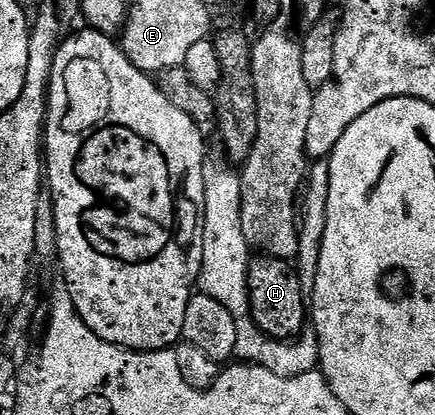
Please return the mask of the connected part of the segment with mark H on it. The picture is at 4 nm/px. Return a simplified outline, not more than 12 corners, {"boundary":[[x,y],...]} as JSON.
{"boundary":[[287,260],[248,262],[257,327],[291,341],[306,328],[306,285]]}

